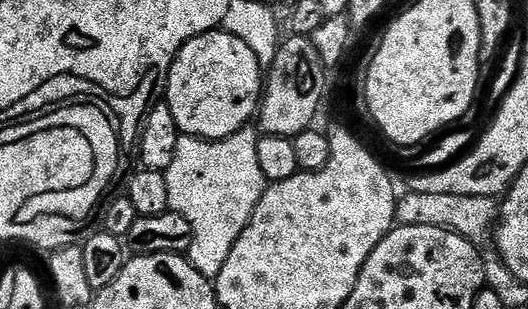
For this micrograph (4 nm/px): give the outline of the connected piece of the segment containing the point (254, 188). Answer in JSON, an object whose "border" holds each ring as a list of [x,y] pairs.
{"border":[[[253,126],[243,127],[222,140],[200,140],[197,136],[178,135],[175,158],[171,158],[171,166],[164,171],[170,209],[191,222],[193,237],[187,253],[189,264],[210,282],[216,281],[223,270],[239,234],[243,234],[265,193],[267,181],[259,166],[258,139],[258,129]]]}

